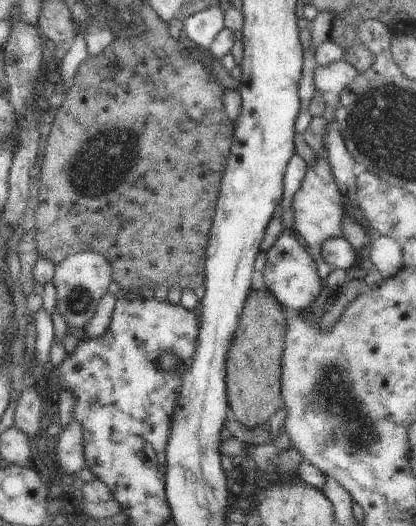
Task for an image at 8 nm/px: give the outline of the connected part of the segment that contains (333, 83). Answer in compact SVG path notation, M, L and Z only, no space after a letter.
M342 59L330 66L317 67L314 79L320 93L331 92L342 96L346 88L350 87L360 75L356 66Z

